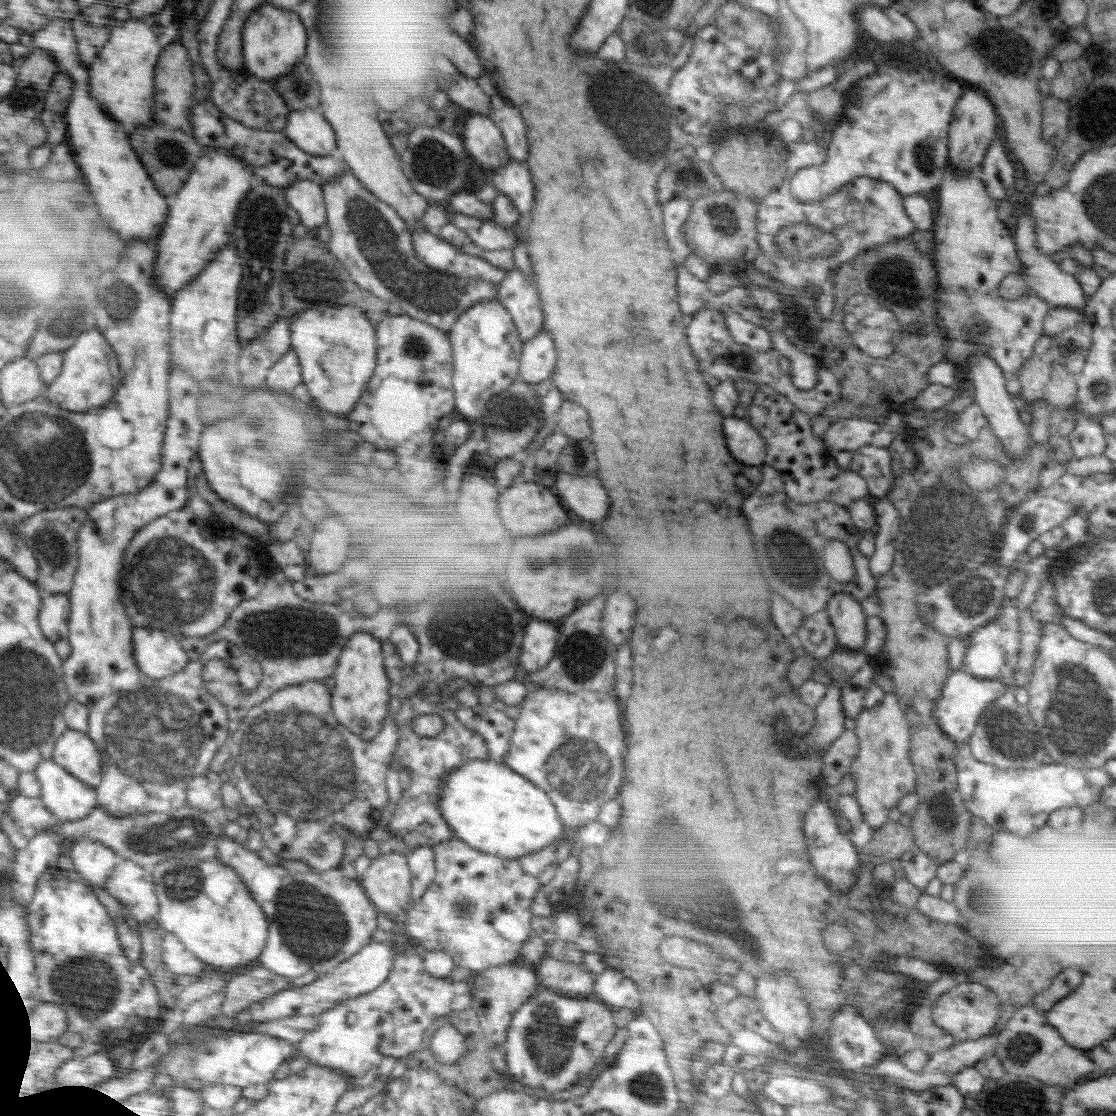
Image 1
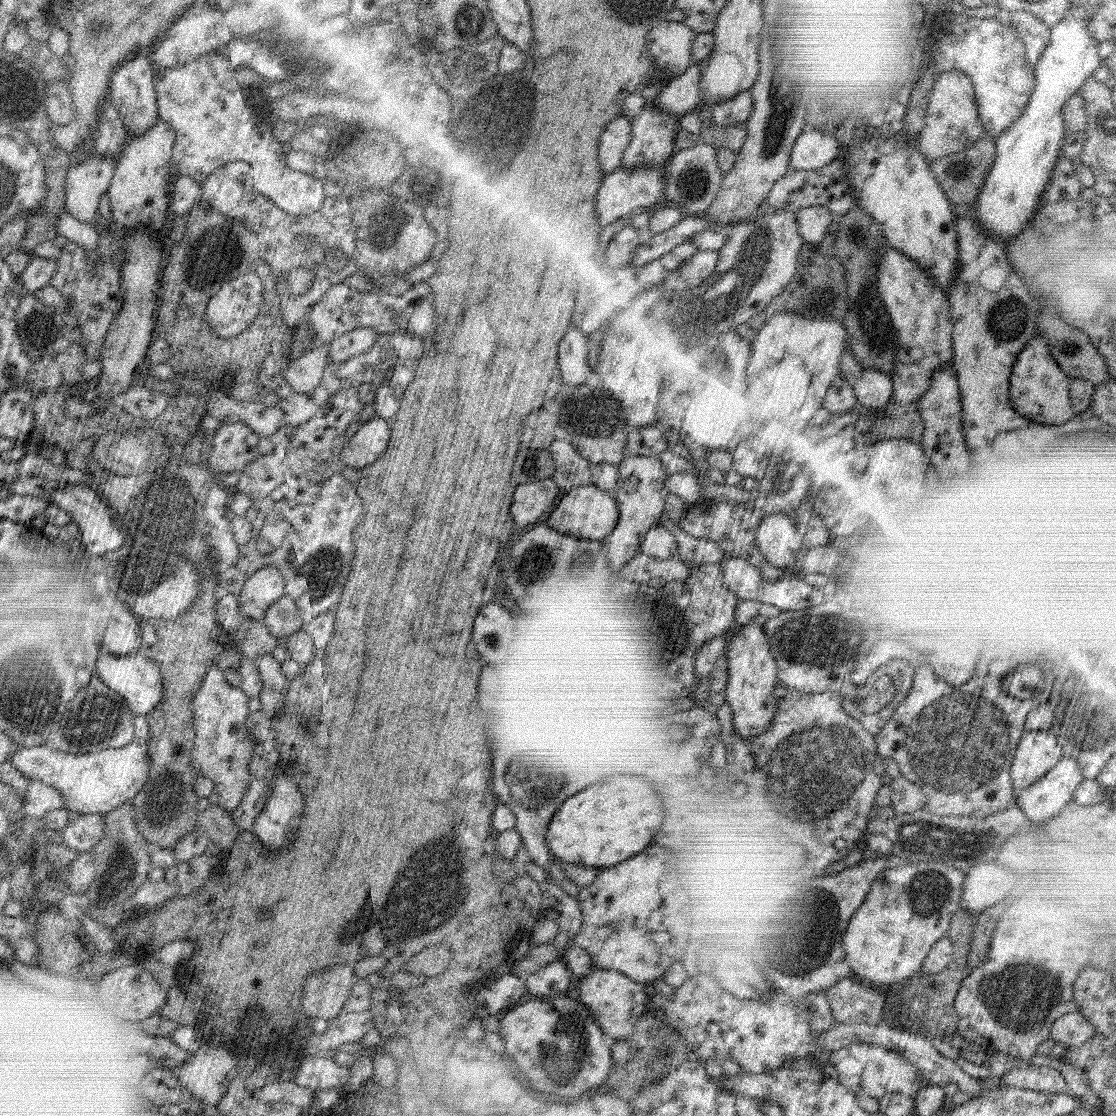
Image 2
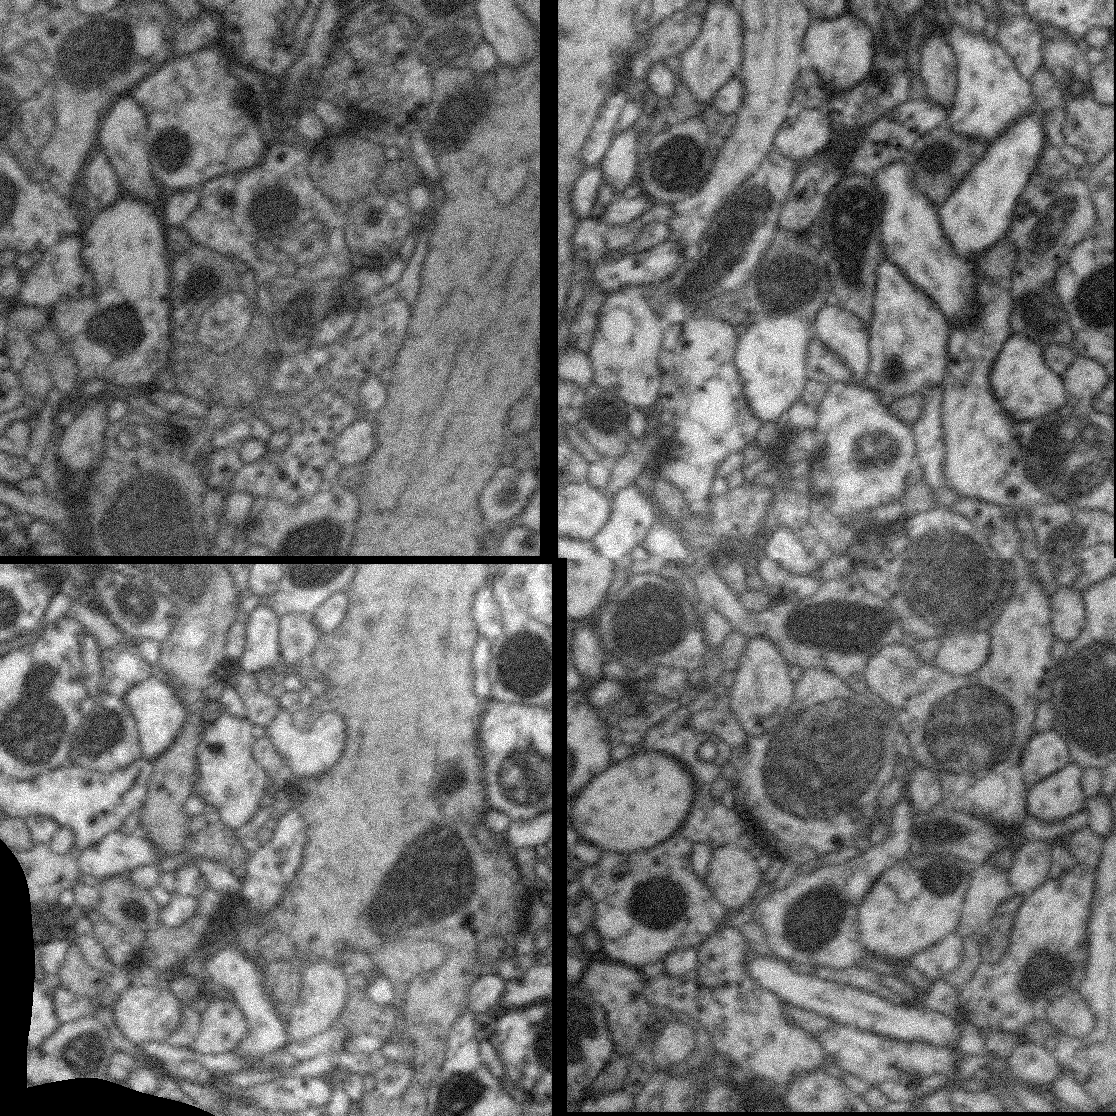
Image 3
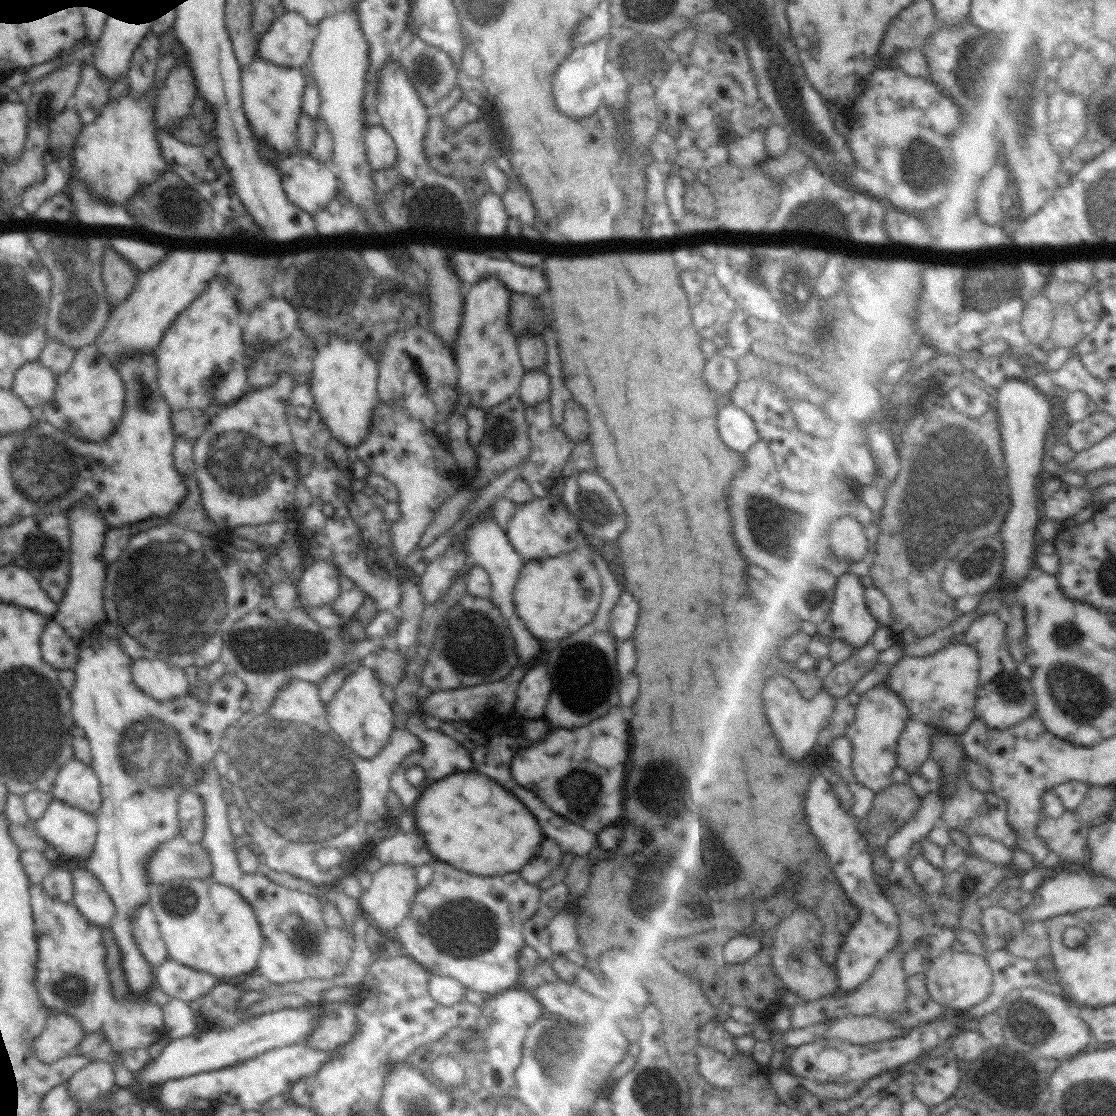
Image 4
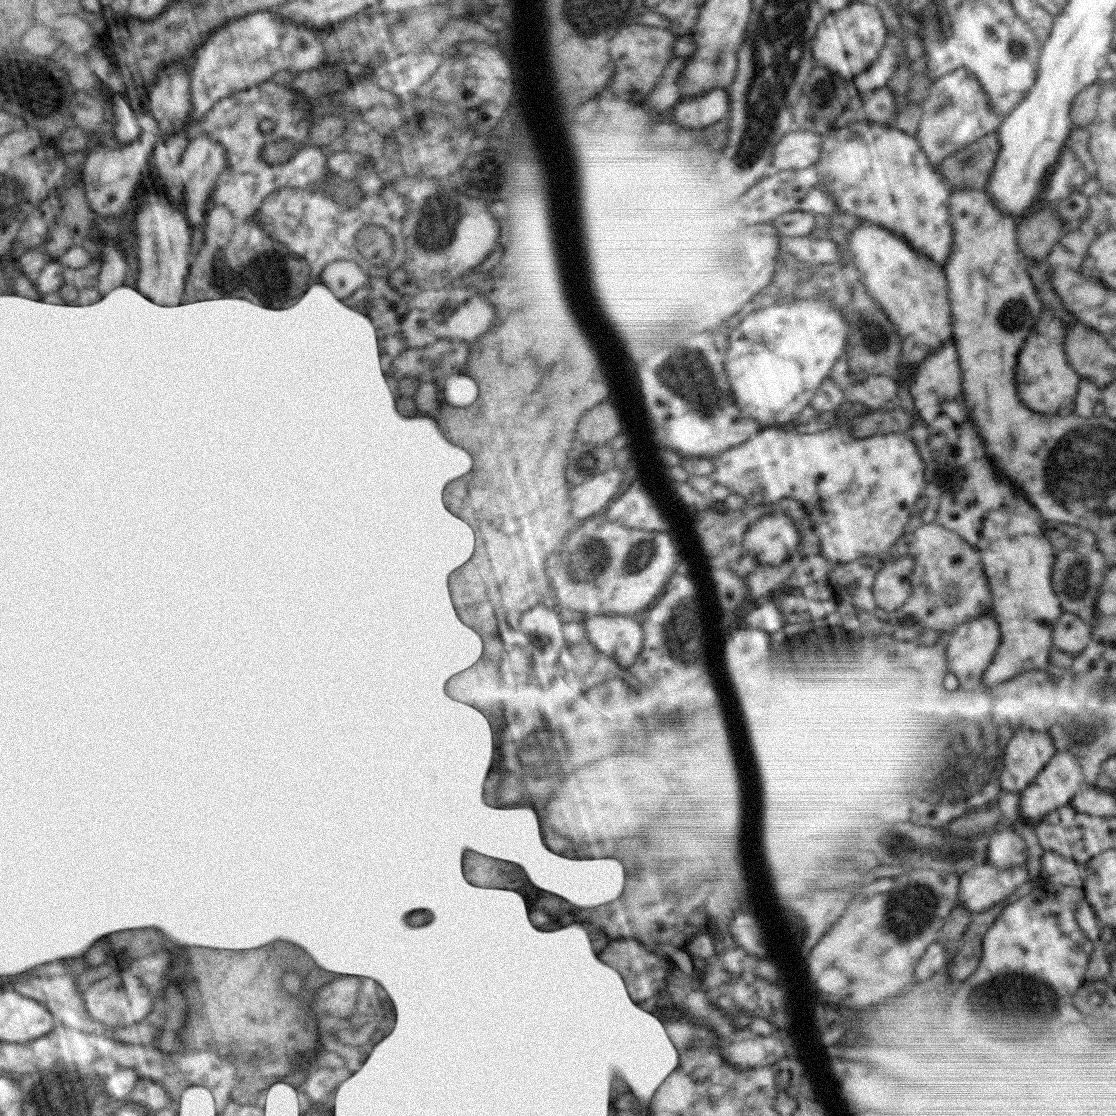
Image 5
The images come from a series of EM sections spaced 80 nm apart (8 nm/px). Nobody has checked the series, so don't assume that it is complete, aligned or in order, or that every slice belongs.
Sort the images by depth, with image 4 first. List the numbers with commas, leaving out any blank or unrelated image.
4, 3, 1, 2, 5

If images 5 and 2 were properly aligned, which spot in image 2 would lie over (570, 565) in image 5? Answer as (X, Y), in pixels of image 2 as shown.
(521, 567)

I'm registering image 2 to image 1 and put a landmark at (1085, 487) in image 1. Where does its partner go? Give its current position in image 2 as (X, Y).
(20, 468)

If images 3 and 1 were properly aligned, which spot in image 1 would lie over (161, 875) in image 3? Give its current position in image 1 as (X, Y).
(947, 870)

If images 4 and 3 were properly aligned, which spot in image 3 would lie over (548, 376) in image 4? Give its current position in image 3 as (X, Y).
(563, 370)

